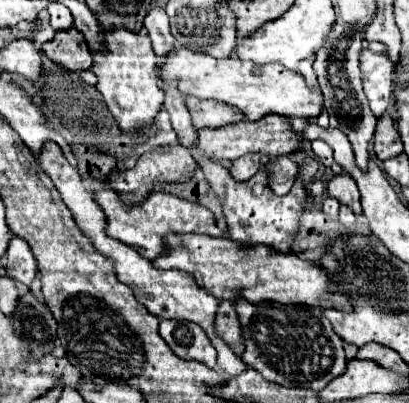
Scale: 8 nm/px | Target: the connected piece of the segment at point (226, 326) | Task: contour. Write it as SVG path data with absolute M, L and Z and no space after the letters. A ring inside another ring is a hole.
M225 299L219 301L217 313L215 313L215 331L225 343L229 343L231 351L237 357L241 357L241 353L245 351L245 347L241 343L241 327L237 323L237 313L233 313L231 303Z

